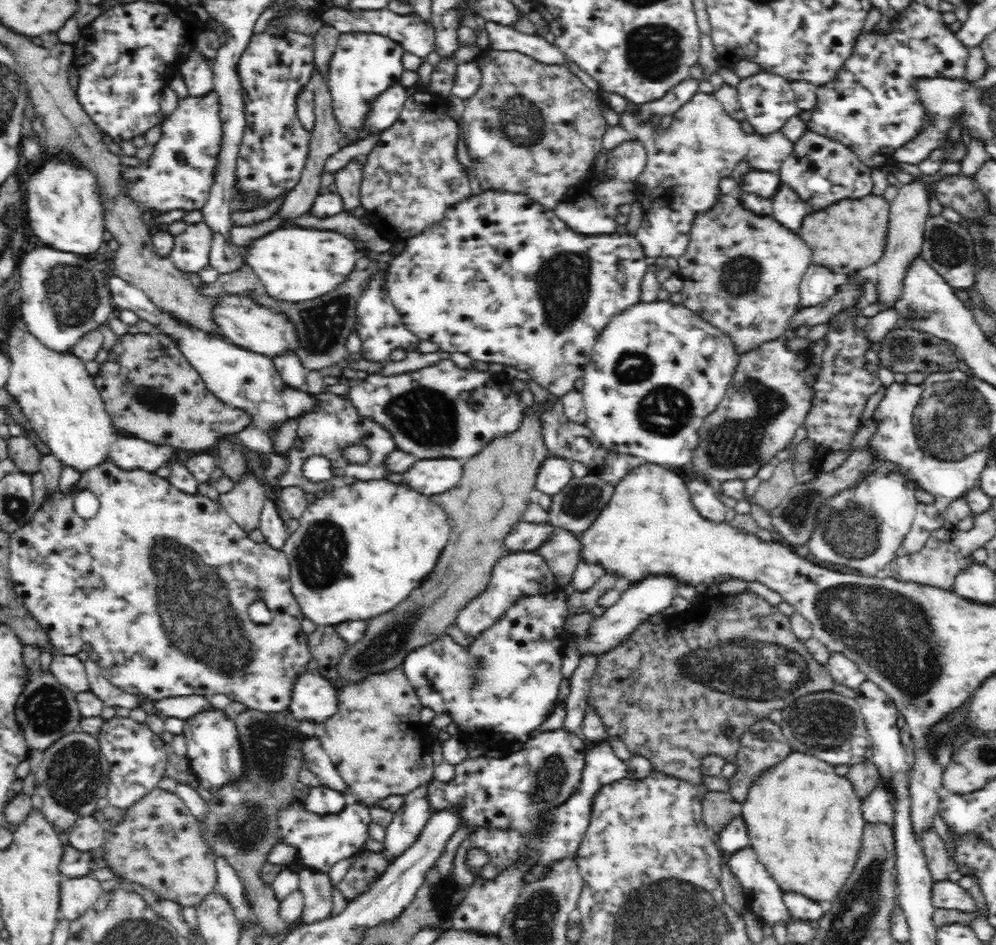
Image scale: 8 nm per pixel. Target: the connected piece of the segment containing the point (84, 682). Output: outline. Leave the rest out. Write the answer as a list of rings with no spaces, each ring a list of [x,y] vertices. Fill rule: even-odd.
[[[52,655],[49,671],[74,694],[89,690],[85,664],[77,655]]]

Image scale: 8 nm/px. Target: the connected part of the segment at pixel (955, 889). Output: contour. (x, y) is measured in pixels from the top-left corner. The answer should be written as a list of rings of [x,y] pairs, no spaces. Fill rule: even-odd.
[[[940,880],[931,884],[931,903],[936,909],[973,911],[976,902],[968,890],[963,890],[956,882]]]

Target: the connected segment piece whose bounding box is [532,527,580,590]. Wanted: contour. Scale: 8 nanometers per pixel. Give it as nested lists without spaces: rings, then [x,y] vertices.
[[[557,527],[553,535],[532,553],[544,559],[562,590],[566,584],[572,582],[580,561],[578,552],[577,534]]]

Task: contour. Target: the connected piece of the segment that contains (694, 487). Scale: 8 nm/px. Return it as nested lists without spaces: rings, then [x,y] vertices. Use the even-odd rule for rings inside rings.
[[[690,480],[688,488],[691,501],[702,516],[714,522],[724,521],[726,505],[718,499],[714,488],[702,480]]]

